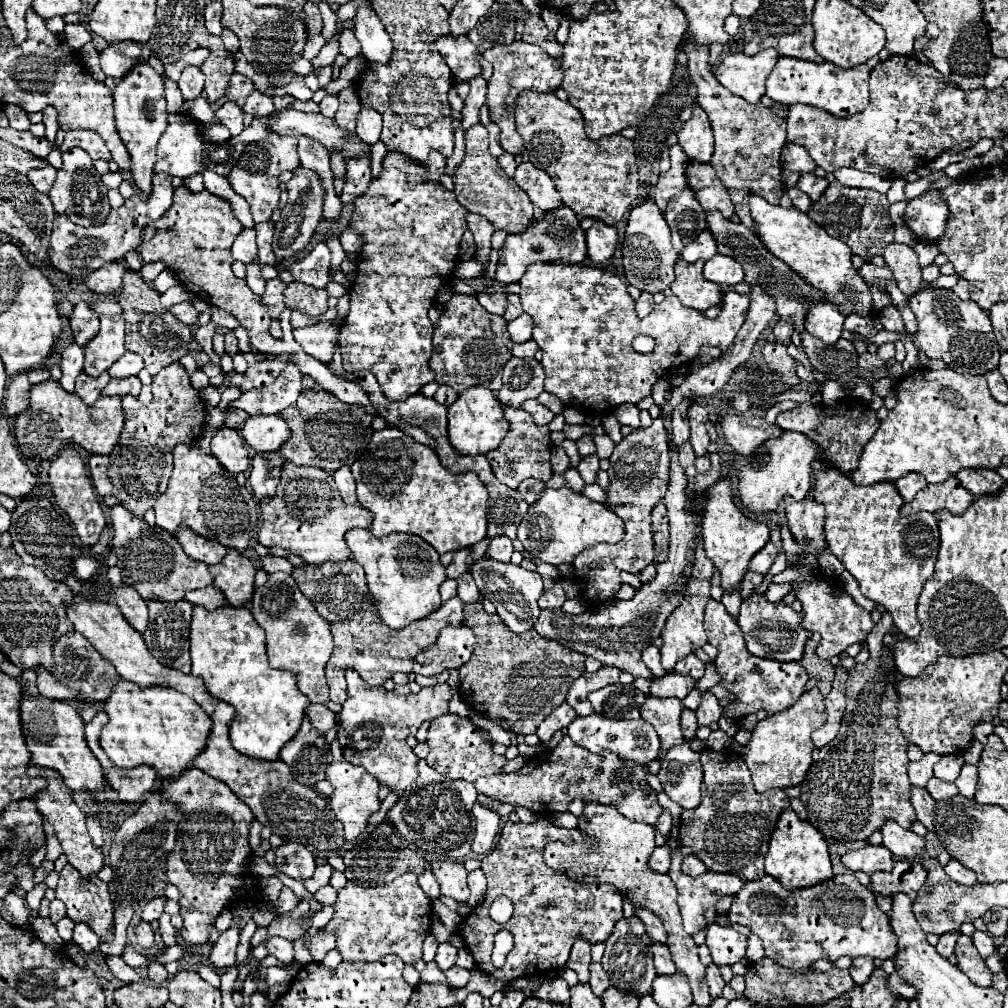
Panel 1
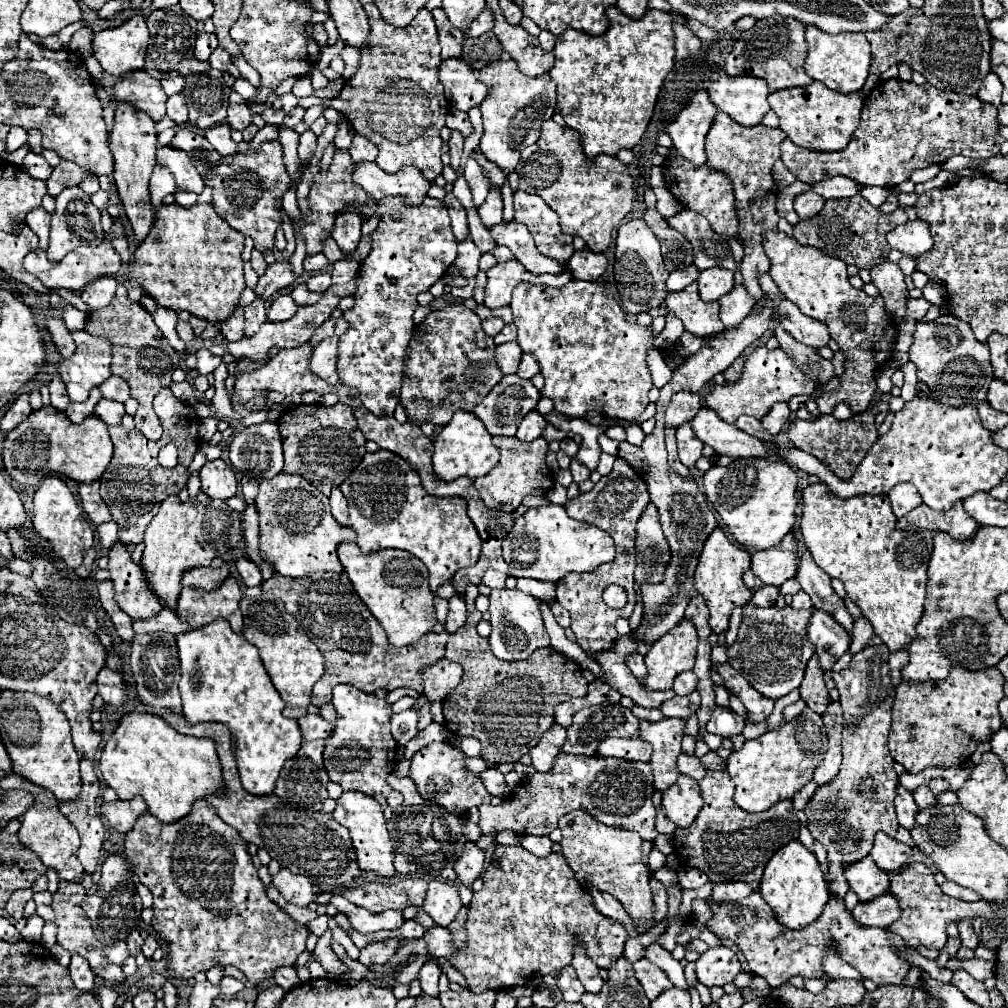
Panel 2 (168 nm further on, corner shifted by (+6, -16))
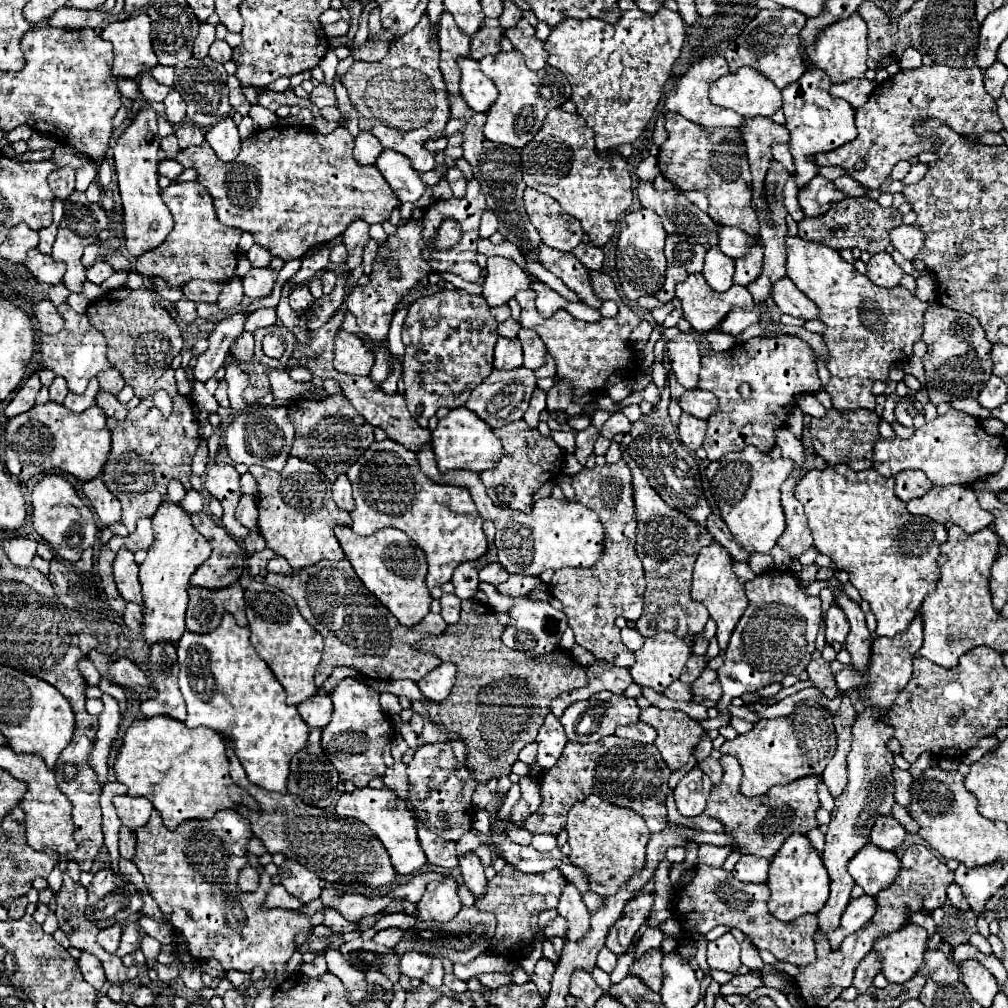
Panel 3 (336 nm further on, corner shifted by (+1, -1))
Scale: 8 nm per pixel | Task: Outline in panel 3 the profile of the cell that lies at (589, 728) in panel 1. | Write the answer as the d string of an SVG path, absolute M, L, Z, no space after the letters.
M635 723L635 725L625 725L625 727L619 727L617 731L617 737L625 737L625 739L631 739L631 741L637 741L637 743L653 743L657 733L655 729L651 729L651 725L647 723Z

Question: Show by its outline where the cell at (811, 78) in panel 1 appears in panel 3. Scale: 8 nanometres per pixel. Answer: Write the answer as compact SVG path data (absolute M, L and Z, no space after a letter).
M813 67L809 71L805 71L799 81L787 85L787 89L781 91L783 93L783 111L785 111L785 119L787 119L785 127L791 133L789 147L791 147L793 159L795 159L795 173L799 177L797 179L799 187L807 185L819 173L819 167L813 163L815 153L837 149L857 137L855 109L845 99L833 97L829 93L829 87L831 87L831 79L827 77L827 73Z

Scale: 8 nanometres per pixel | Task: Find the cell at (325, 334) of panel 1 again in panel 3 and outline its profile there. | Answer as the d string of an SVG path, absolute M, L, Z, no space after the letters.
M343 329L335 335L335 359L333 365L341 373L349 375L369 375L373 367L373 355L365 349L363 341L357 335L351 335Z

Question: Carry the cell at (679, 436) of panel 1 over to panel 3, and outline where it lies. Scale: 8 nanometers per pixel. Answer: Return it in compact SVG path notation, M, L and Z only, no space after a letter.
M681 333L677 339L667 343L667 353L671 361L671 369L675 371L675 379L687 389L695 391L699 385L699 347L691 335Z

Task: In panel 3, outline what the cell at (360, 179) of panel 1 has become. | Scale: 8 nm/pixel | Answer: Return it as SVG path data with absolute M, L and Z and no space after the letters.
M355 219L347 231L343 233L343 243L349 251L349 259L347 259L347 267L359 267L361 265L361 255L363 255L363 247L369 241L369 225L361 219Z

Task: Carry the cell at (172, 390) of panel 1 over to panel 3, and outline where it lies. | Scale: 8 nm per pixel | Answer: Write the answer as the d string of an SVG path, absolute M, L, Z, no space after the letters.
M167 369L163 377L155 382L153 393L155 391L167 391L173 401L173 411L167 419L163 419L161 411L153 405L151 399L140 401L123 421L111 421L111 417L107 419L107 427L113 435L113 447L103 467L103 481L107 489L121 501L123 523L129 533L135 531L139 519L151 517L155 513L161 497L167 493L171 479L179 479L185 489L191 487L191 459L201 443L201 425L195 417L195 405L189 397L177 391L173 369Z

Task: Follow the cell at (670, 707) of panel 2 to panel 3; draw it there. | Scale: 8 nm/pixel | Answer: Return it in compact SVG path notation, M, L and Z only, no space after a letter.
M703 669L699 679L691 685L691 695L701 697L703 701L719 701L721 685L717 681L717 673L713 669Z

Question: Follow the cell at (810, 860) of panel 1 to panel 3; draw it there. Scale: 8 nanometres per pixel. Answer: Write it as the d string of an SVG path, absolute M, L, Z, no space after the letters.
M793 833L787 837L787 841L781 845L779 853L771 861L767 885L771 889L767 905L779 921L789 923L805 913L819 913L823 909L829 897L829 873L807 835Z

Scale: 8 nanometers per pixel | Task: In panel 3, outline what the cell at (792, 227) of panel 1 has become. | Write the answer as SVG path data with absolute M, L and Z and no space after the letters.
M787 235L787 277L797 285L799 291L803 291L819 307L819 311L821 311L819 319L827 325L827 331L823 333L823 337L831 351L829 363L827 363L827 367L831 371L831 379L829 379L825 391L831 395L833 407L837 411L875 409L875 395L871 393L871 385L875 381L887 381L891 363L897 359L905 359L913 353L913 343L919 341L921 333L923 333L925 309L935 303L921 301L903 287L897 287L897 295L889 289L877 287L865 275L861 275L851 263L847 263L839 255L837 249L819 245L817 241L803 241L799 235L795 235L795 237Z

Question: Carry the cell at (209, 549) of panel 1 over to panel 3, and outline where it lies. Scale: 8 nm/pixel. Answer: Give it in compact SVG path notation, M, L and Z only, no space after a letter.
M205 511L192 514L191 521L213 547L209 559L191 575L191 585L221 589L235 583L249 565L245 549L223 527L217 526Z

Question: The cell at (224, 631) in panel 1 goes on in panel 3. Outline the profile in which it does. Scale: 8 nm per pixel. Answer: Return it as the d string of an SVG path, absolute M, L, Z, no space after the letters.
M225 613L221 625L211 633L191 633L185 631L177 643L179 655L179 689L187 703L187 727L209 727L233 741L233 749L247 773L247 779L267 791L285 793L287 775L289 775L289 761L291 757L303 749L309 727L297 713L297 707L285 703L285 689L277 683L277 677L271 673L267 663L255 653L255 647L249 639L249 627L239 627L231 613Z

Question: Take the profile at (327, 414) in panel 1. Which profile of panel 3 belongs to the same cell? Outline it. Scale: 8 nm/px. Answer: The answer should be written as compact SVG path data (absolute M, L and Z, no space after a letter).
M343 393L325 397L325 399L297 399L289 405L289 417L295 427L295 441L291 447L291 455L315 465L325 473L329 481L335 481L337 475L345 473L349 465L359 459L367 447L375 441L373 427L363 421L363 417L349 417L355 413L353 405L347 401Z

